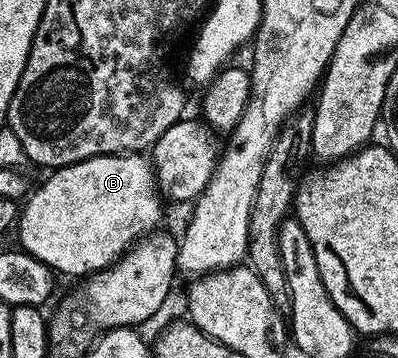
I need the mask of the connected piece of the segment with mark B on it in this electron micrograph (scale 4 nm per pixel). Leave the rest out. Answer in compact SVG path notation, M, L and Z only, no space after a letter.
M143 154L90 157L69 167L55 168L49 175L52 176L37 191L35 188L27 196L18 220L18 232L19 246L51 267L53 272L87 277L104 271L132 246L137 237L153 234L159 228L156 226L160 223L162 195L156 186L155 170Z

